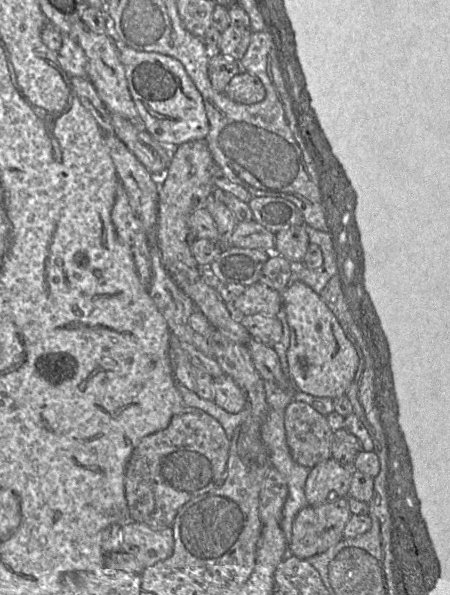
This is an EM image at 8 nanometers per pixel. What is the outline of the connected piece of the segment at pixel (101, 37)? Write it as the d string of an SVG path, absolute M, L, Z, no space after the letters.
M89 29L76 37L88 60L88 78L111 113L118 113L131 122L139 122L138 112L130 95L124 67L119 59L116 42L110 33L96 34Z

